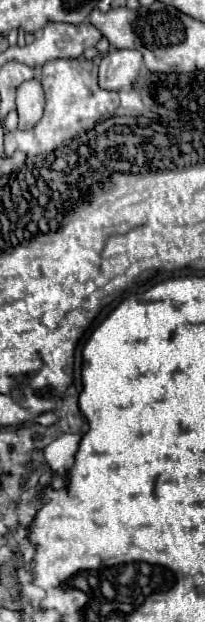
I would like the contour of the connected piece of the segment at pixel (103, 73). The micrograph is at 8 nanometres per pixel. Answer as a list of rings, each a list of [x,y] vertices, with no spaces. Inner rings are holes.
[[[111,49],[99,63],[99,87],[105,91],[129,91],[141,69],[141,53],[135,49]]]

